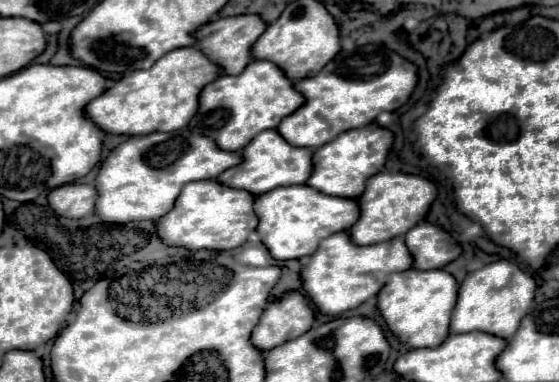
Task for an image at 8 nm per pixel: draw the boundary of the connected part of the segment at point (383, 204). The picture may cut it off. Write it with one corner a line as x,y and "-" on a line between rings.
381,171
379,175
373,175
371,179
367,179
367,187
363,195
359,195
357,199
359,219
349,229
349,237
353,243
371,245
371,243
381,243
381,241
405,235
415,223
423,221
435,197
437,197
435,185
423,177

